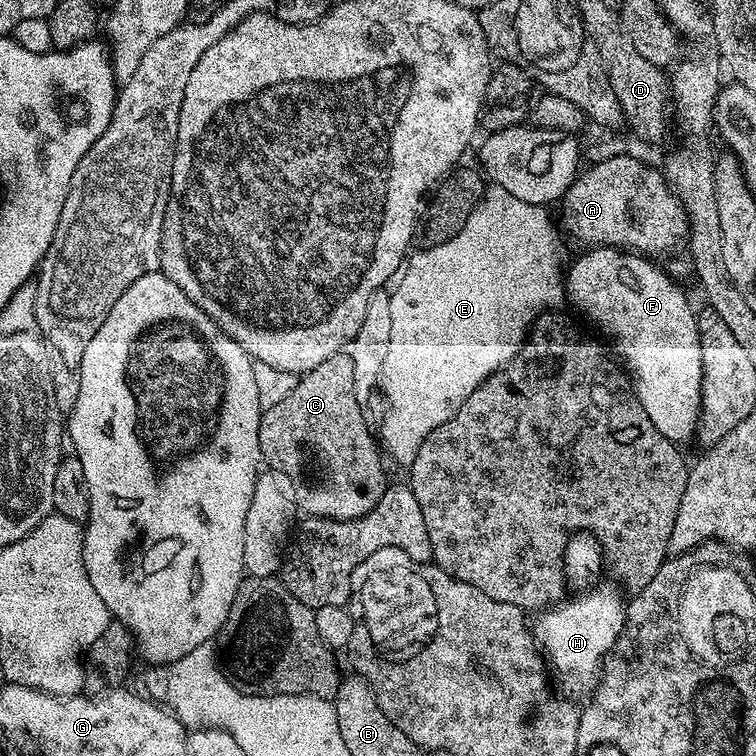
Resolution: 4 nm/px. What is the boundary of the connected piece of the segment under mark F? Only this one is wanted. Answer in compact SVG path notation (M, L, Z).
M615 246L593 247L573 262L572 269L567 269L566 296L601 332L601 337L612 339L611 347L614 352L616 347L615 355L622 361L631 379L638 402L642 402L642 410L646 410L650 422L658 426L658 434L673 442L691 441L696 423L700 420L702 394L702 350L696 325L697 313L692 312L683 290L654 264L647 255L632 250L621 250Z

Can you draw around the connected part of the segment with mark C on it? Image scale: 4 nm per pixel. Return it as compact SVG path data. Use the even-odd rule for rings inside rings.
M347 351L334 354L326 358L322 366L314 366L314 370L303 373L283 402L263 409L258 430L260 455L269 469L283 472L293 482L301 513L329 521L356 520L374 510L390 487L390 481L384 477L384 464L380 461L381 445L373 429L372 432L368 429L364 412L354 390L354 362Z

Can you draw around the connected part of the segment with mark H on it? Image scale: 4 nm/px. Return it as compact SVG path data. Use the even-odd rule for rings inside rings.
M592 588L589 592L584 592L581 596L565 599L547 610L541 611L540 616L534 620L534 635L543 655L547 661L556 666L557 670L578 683L584 684L595 681L602 667L602 659L611 651L615 640L620 636L621 629L624 628L624 613L626 611L625 601L619 600L608 588Z

